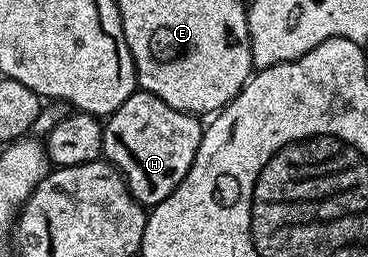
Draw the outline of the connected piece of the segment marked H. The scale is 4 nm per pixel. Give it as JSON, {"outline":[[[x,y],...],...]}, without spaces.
{"outline":[[[138,89],[104,120],[101,150],[108,163],[125,179],[134,201],[152,209],[187,177],[199,149],[202,130],[203,123],[198,116],[171,109],[167,101],[159,101],[159,97]]]}

